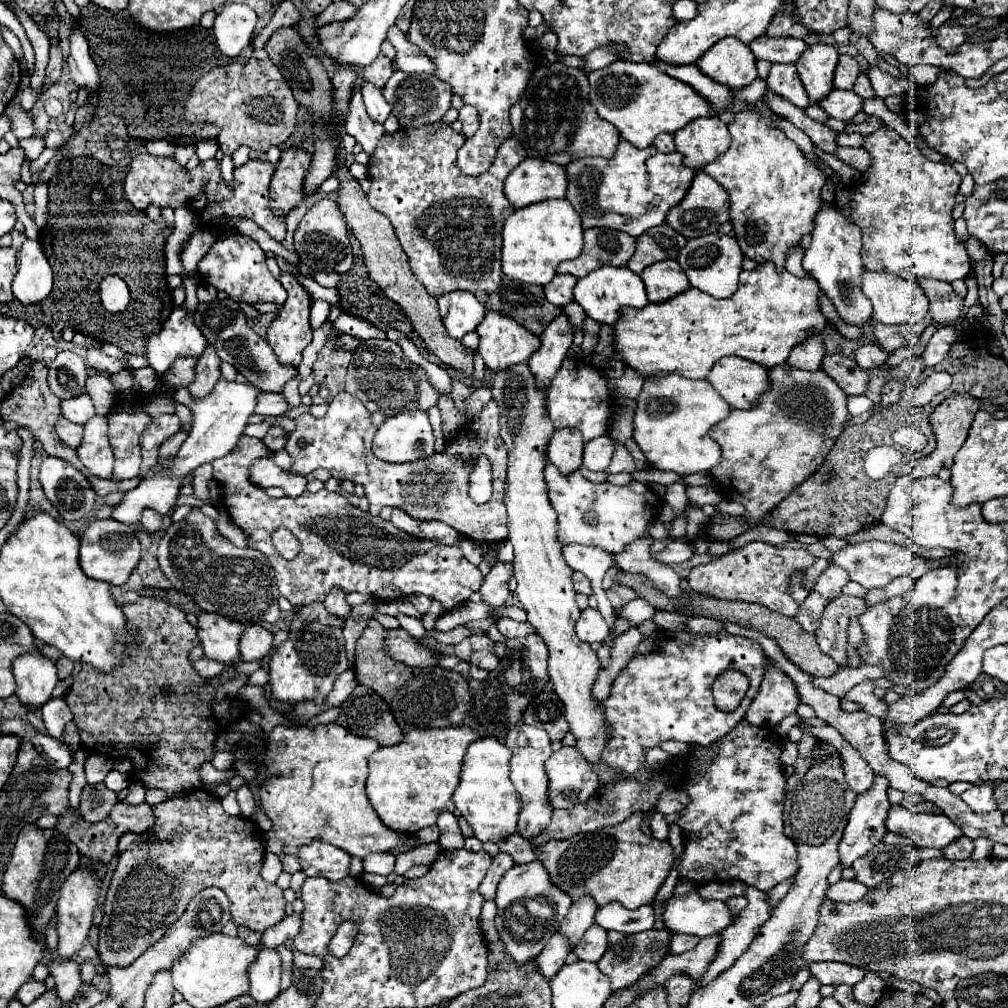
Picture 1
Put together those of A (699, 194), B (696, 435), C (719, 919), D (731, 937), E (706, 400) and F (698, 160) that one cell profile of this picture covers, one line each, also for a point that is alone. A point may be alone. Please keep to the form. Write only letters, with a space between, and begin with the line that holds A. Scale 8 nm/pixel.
A
B E
C
D
F

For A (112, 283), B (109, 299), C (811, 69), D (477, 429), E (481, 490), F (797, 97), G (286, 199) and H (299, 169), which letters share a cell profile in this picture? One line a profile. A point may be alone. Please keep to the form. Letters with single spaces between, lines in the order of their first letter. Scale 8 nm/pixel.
A B
C
D
E
F
G H

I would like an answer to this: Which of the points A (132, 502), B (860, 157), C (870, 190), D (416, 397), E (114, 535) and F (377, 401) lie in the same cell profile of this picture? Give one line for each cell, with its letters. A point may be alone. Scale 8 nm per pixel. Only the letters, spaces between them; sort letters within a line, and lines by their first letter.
A
B
C
D F
E

